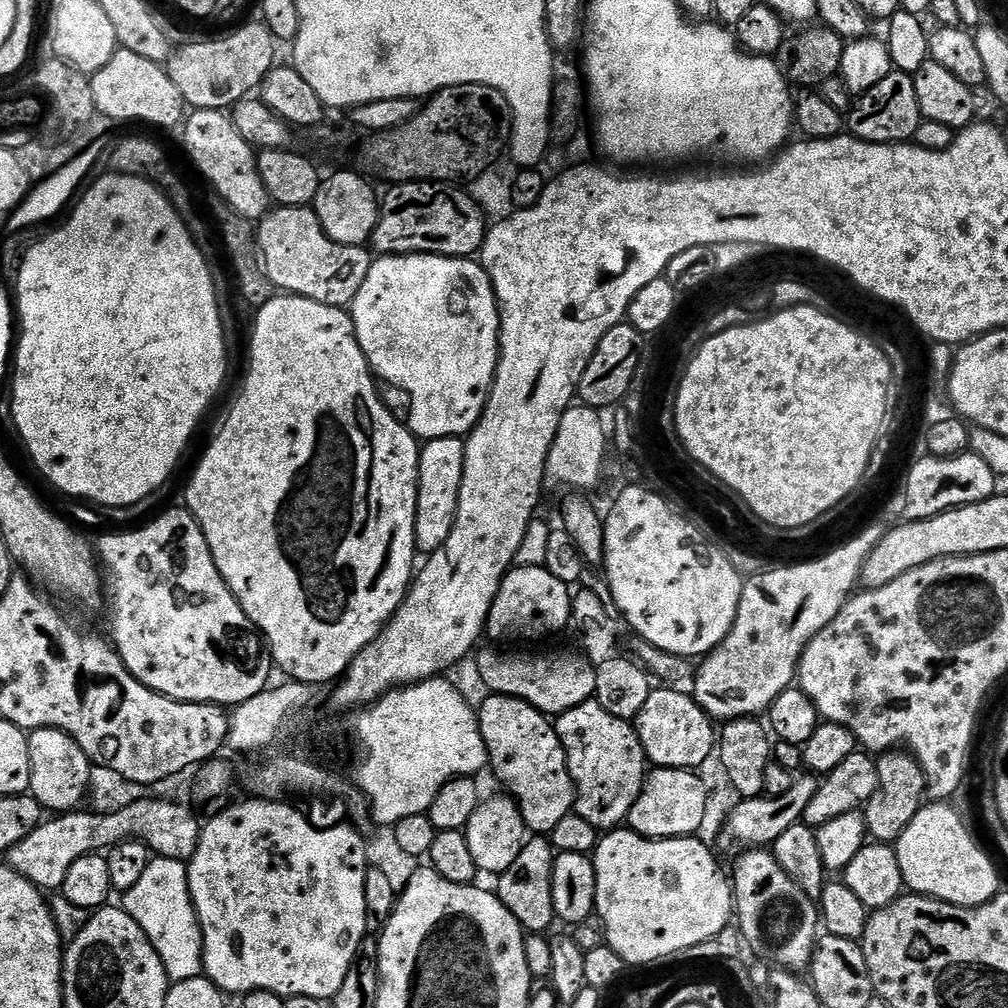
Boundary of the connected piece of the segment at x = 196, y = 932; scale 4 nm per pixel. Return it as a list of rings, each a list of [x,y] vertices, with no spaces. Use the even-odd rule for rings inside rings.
[[[165,856],[149,859],[142,879],[122,896],[122,907],[142,926],[146,938],[158,950],[169,981],[189,980],[204,970],[204,939],[188,885],[188,865]]]

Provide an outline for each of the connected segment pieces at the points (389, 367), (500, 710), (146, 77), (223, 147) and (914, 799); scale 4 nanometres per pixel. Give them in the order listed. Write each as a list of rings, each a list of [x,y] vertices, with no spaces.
[[[427,254],[380,256],[373,259],[370,274],[366,274],[366,282],[362,282],[362,290],[358,290],[358,294],[352,299],[350,315],[356,331],[356,341],[358,346],[362,346],[362,354],[366,354],[368,365],[371,366],[373,373],[381,381],[384,379],[386,383],[401,388],[412,399],[412,405],[408,408],[408,420],[406,419],[408,431],[424,442],[451,436],[467,437],[482,418],[484,407],[488,405],[488,395],[492,393],[492,384],[496,381],[496,367],[500,361],[500,308],[496,305],[492,283],[482,265],[475,259],[459,256],[429,256]]]
[[[495,694],[485,695],[485,700],[481,702],[480,708],[478,704],[478,719],[480,722],[480,733],[486,742],[486,750],[488,751],[488,762],[490,765],[490,772],[493,772],[502,783],[505,784],[507,795],[515,800],[520,808],[520,813],[524,819],[524,827],[532,834],[551,834],[554,826],[558,826],[558,822],[562,822],[562,818],[566,818],[573,811],[576,802],[576,787],[572,781],[572,775],[568,769],[568,759],[564,753],[564,747],[560,741],[560,736],[557,734],[553,721],[544,713],[539,712],[534,706],[530,706],[526,702],[522,702],[518,698],[510,698],[509,696],[497,696]]]
[[[117,47],[114,58],[102,70],[91,73],[90,79],[96,111],[108,120],[141,120],[144,124],[172,128],[185,119],[186,105],[174,82],[170,82],[167,67],[150,62],[150,58],[141,58],[134,50]]]
[[[197,108],[183,121],[184,148],[196,168],[216,187],[216,192],[237,216],[259,222],[270,211],[270,197],[256,169],[257,153],[238,134],[231,115],[219,108]]]
[[[904,750],[883,753],[876,760],[876,765],[878,766],[880,791],[875,792],[864,805],[862,809],[864,821],[868,827],[869,837],[873,841],[895,845],[897,838],[906,830],[906,826],[924,807],[928,780],[917,760]]]

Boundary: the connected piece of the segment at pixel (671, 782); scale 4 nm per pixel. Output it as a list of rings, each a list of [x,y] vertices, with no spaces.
[[[652,768],[644,777],[638,802],[626,821],[631,831],[648,840],[677,840],[680,836],[695,837],[708,816],[708,788],[692,770]]]

